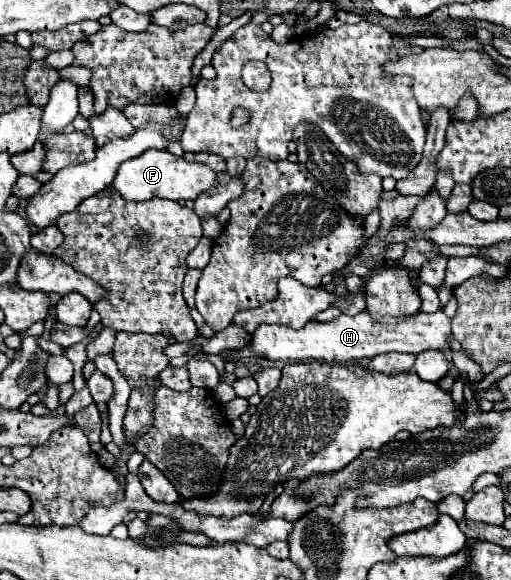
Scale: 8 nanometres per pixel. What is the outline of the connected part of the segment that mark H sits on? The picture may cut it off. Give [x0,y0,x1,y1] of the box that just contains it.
[249,309,451,363]

